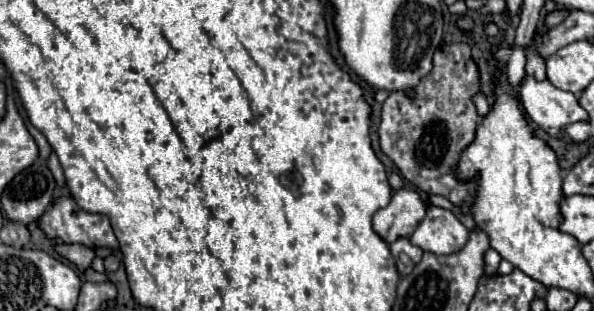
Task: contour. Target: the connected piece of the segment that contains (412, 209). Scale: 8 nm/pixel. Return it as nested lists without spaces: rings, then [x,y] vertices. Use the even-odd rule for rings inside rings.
[[[400,188],[392,196],[390,204],[374,214],[372,228],[386,244],[392,244],[398,238],[408,238],[416,230],[416,224],[424,218],[424,212],[426,206],[420,194]]]

